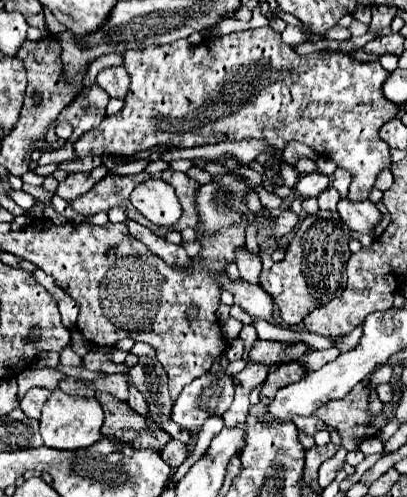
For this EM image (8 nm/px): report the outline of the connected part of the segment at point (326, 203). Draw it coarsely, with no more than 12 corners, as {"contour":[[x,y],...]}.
{"contour":[[329,187],[317,199],[319,209],[333,211],[341,199],[335,187]]}

